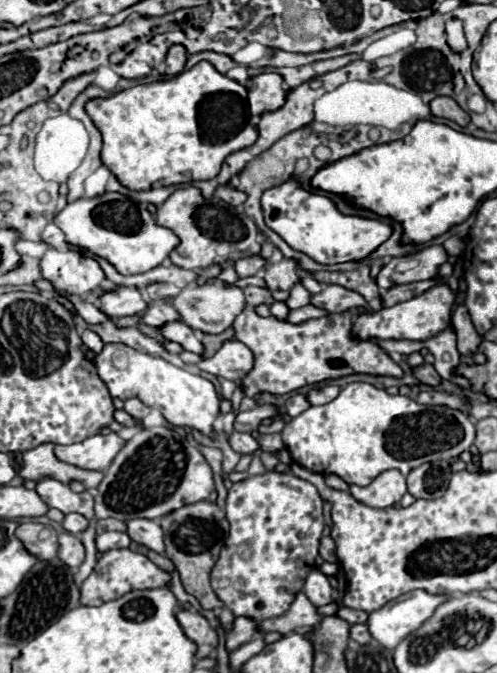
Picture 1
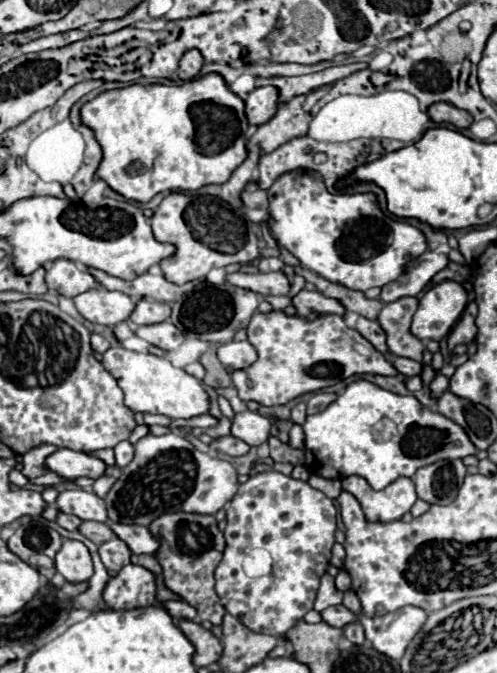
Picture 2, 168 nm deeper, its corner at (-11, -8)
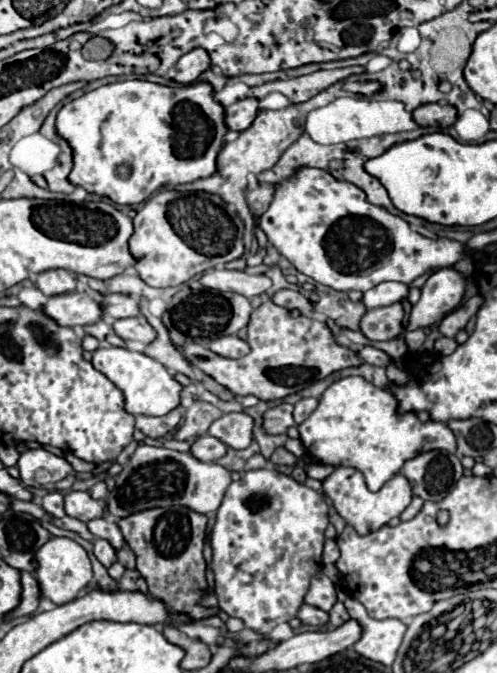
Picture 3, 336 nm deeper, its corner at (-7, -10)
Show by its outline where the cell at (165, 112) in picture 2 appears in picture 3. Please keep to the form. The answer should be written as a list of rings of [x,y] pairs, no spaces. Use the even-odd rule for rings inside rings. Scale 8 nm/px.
[[[142,79],[110,83],[68,101],[56,117],[56,129],[74,149],[74,169],[68,179],[90,193],[110,197],[118,205],[142,203],[162,185],[192,183],[218,173],[218,153],[224,147],[224,135],[230,131],[224,107],[214,99],[210,83],[166,87]]]

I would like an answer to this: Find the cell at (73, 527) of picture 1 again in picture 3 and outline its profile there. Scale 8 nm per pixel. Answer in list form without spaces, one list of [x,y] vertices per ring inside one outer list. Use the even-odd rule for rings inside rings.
[[[50,491],[42,497],[42,507],[46,509],[46,513],[50,513],[52,517],[64,517],[64,495],[60,491]]]

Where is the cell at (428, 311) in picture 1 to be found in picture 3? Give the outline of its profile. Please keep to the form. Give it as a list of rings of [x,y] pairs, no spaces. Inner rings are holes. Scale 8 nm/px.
[[[440,269],[428,277],[422,297],[412,305],[406,329],[426,329],[452,313],[464,297],[464,277],[454,269]]]

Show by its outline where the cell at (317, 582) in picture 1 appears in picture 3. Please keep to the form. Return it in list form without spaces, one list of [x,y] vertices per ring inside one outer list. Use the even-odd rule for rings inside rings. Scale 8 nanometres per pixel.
[[[318,573],[314,579],[312,579],[312,585],[304,597],[304,603],[308,605],[314,605],[318,609],[324,609],[324,611],[330,611],[336,603],[336,589],[334,589],[334,583],[324,575],[324,573]]]

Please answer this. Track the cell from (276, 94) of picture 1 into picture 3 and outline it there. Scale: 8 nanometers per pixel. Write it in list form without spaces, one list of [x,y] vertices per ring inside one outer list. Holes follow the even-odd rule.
[[[246,97],[242,101],[232,103],[230,107],[226,107],[226,119],[228,119],[228,127],[232,131],[244,131],[248,129],[256,115],[258,115],[258,99],[256,97]]]

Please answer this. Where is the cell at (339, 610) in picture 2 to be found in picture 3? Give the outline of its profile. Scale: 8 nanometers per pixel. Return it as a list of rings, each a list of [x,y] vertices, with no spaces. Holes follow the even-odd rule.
[[[302,605],[300,611],[298,611],[298,617],[302,619],[302,623],[306,625],[316,625],[316,627],[322,627],[328,623],[330,615],[318,607],[312,607],[312,605]]]

